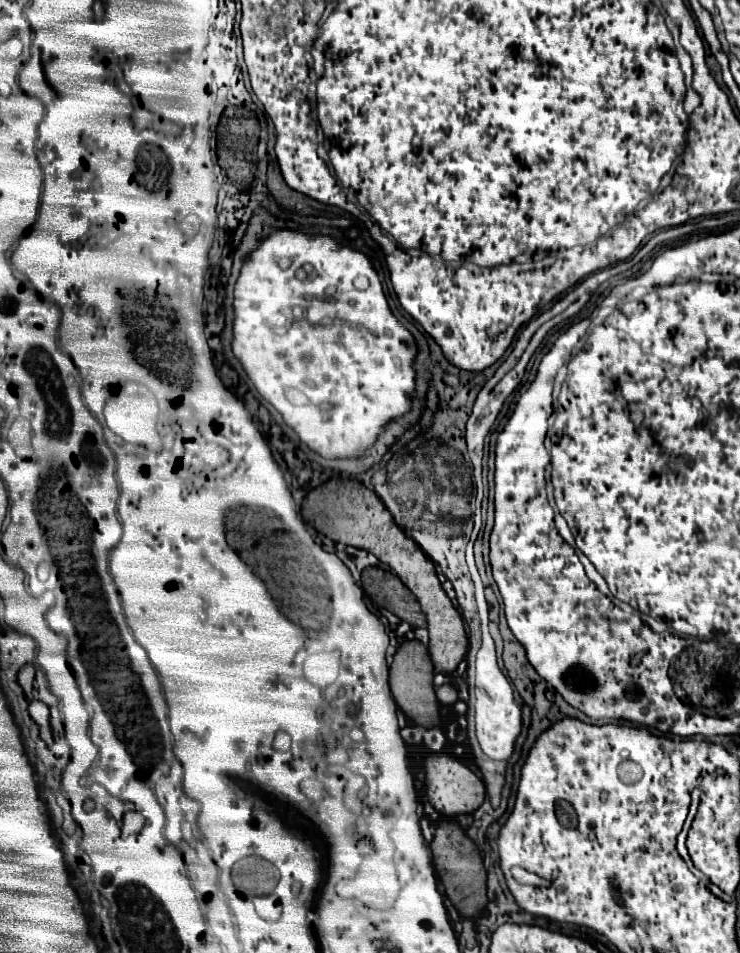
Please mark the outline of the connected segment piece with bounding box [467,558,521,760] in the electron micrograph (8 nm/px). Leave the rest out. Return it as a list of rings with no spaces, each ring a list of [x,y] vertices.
[[[469,558],[469,572],[471,578],[475,582],[475,598],[477,598],[477,606],[479,606],[479,616],[481,616],[481,632],[483,632],[483,644],[477,652],[477,680],[475,680],[475,696],[477,696],[477,704],[475,704],[475,718],[477,718],[477,740],[483,748],[483,752],[493,758],[493,760],[507,760],[513,752],[513,744],[515,738],[521,732],[521,708],[517,706],[515,698],[513,698],[513,688],[507,682],[505,674],[501,672],[501,668],[497,666],[497,656],[495,656],[495,644],[493,638],[487,630],[487,612],[489,606],[485,602],[483,596],[483,582],[479,578],[477,566],[475,562]]]

